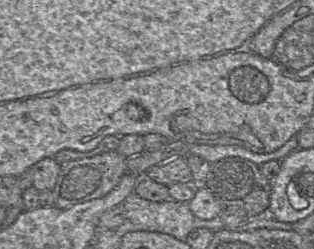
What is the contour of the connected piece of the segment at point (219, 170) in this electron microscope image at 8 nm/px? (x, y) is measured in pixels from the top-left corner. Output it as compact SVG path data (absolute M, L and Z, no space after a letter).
M226 157L211 164L208 177L203 184L224 207L237 207L245 210L251 218L270 212L272 184L260 171L259 166L240 157Z

